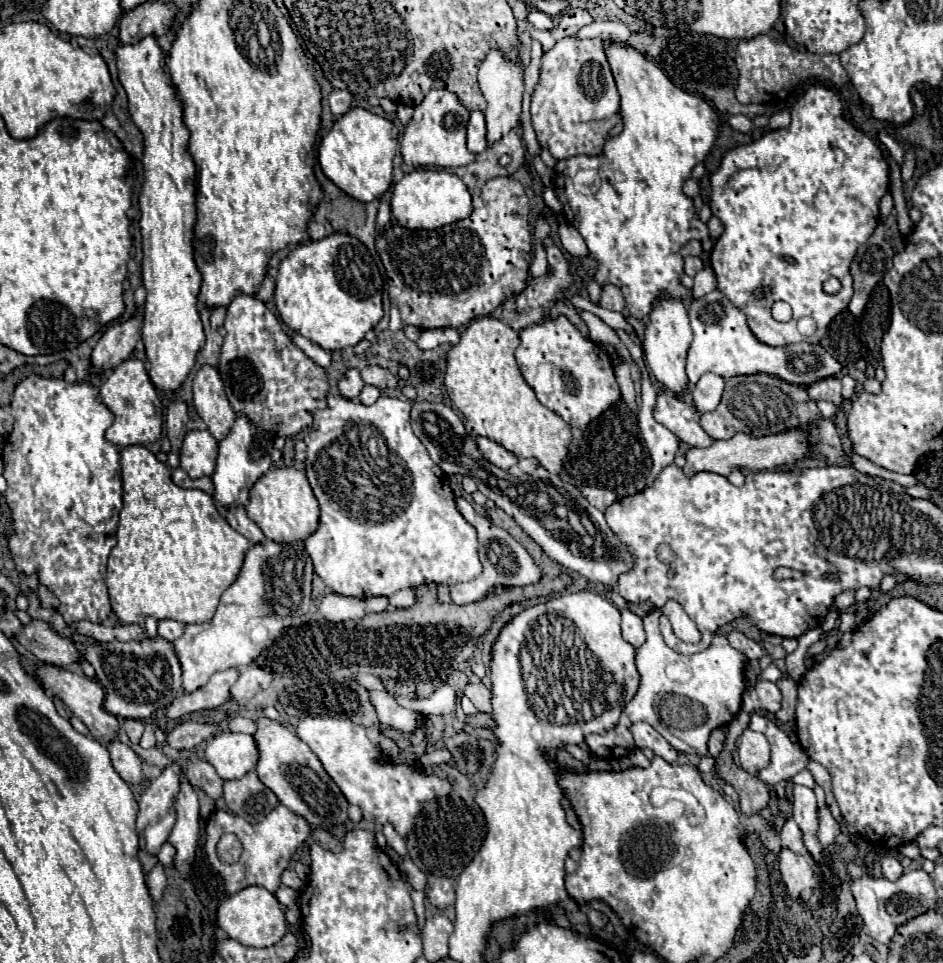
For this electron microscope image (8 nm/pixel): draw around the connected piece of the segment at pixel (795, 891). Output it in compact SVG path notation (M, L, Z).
M782 848L778 858L780 858L782 880L784 880L788 892L794 898L798 898L804 888L810 888L810 886L818 884L814 868L812 868L812 864L810 864L810 860L806 856L796 854L790 848Z

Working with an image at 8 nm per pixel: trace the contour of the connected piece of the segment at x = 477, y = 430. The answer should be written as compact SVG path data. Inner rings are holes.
M488 316L488 318L476 318L470 322L470 326L462 332L460 342L448 352L448 370L446 370L446 390L452 400L452 404L464 414L466 418L466 430L472 436L486 436L500 446L504 446L508 452L516 454L518 458L536 458L542 468L546 468L552 474L560 474L564 458L568 456L568 446L572 442L572 430L560 416L554 412L548 412L544 408L532 388L526 384L524 376L520 374L520 368L514 358L514 350L520 344L518 334L504 322Z

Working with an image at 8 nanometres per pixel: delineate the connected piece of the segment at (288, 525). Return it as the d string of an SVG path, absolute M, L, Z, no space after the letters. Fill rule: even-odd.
M294 466L268 470L252 486L246 512L248 518L260 526L268 540L280 544L304 542L312 532L316 532L320 518L320 508L316 504L316 498L312 496L312 488L308 488L308 478L302 470L296 470Z

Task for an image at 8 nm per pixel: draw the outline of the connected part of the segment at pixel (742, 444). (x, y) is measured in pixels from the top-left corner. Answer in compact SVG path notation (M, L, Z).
M800 430L784 432L778 436L764 436L764 438L752 438L748 434L736 434L730 440L716 440L708 448L690 448L686 452L686 464L682 472L686 476L692 476L694 472L718 472L722 476L728 476L732 470L776 470L778 466L790 466L798 460L802 460L802 454L810 452L812 448L804 444L806 436Z

